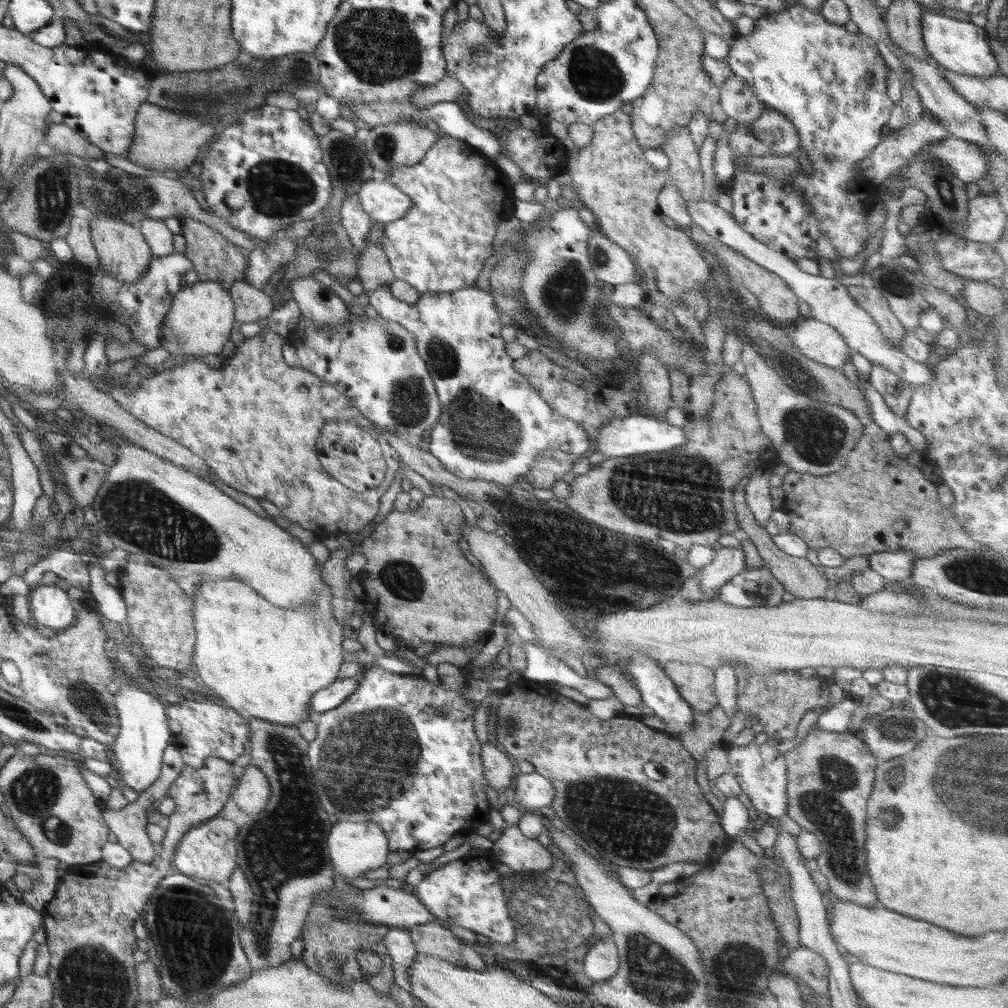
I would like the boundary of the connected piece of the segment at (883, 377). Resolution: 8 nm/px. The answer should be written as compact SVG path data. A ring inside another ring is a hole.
M872 363L869 375L870 384L878 391L888 408L896 416L904 417L911 401L912 385L897 374L890 372L884 365Z

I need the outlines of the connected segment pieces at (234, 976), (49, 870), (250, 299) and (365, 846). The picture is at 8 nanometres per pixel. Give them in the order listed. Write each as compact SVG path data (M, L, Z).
M180 872L166 875L153 890L148 899L148 906L144 910L143 922L148 939L154 940L154 948L158 950L158 958L160 958L158 976L164 984L164 992L174 1000L178 1000L185 1006L205 1006L206 1002L212 996L216 996L220 990L250 978L253 968L240 945L239 932L243 925L236 918L234 911L229 911L222 906L221 899L204 882L187 877Z
M56 857L40 860L40 882L32 890L22 893L22 900L37 911L42 911L44 905L54 898L56 886L60 879L56 873L56 868L58 868L60 861Z
M244 280L234 282L229 293L234 301L235 320L238 322L262 323L273 312L272 298Z
M338 822L332 830L330 830L327 838L328 856L334 872L345 877L362 876L363 872L381 867L387 862L389 848L388 837L384 833L384 829L374 822Z

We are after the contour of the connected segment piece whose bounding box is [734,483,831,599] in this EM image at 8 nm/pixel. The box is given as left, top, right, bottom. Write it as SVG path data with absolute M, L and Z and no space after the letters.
M739 483L734 487L734 508L736 508L739 529L742 529L748 535L748 539L752 540L756 549L758 549L758 554L764 561L764 567L771 572L776 580L781 582L786 592L794 595L796 599L814 599L830 596L831 590L829 582L823 574L824 571L811 564L806 557L790 556L779 550L774 545L771 535L768 534L764 527L760 527L757 524L752 511L746 507L745 487Z

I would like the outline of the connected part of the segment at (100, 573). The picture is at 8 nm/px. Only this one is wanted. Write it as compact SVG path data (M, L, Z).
M99 564L89 569L89 578L91 587L88 589L90 595L94 598L95 607L108 617L108 620L114 620L120 624L125 623L128 614L128 607L123 598L116 594L108 582L105 580L105 572Z

